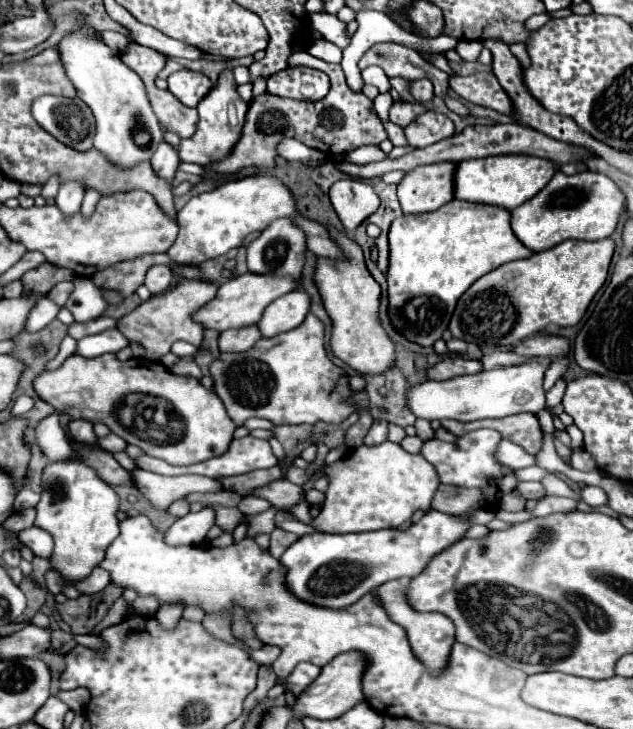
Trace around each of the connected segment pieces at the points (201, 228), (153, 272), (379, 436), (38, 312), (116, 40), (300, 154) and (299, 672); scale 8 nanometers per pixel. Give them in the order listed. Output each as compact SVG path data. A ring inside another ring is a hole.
M253 175L239 181L223 183L221 187L193 197L179 211L179 235L169 257L181 265L197 265L201 261L219 257L233 247L241 247L241 241L253 233L263 231L273 219L295 213L295 199L281 179L271 175Z
M153 265L149 267L147 275L145 275L145 287L155 295L161 293L169 287L171 283L171 269L167 265Z
M375 419L367 437L365 437L365 445L377 445L387 441L387 421L385 419Z
M39 299L39 303L35 303L35 307L29 311L29 317L25 321L23 333L31 333L31 331L39 331L45 325L49 325L55 317L57 317L59 307L49 301L49 299Z
M105 31L103 33L103 39L105 39L105 43L111 47L111 49L115 49L115 51L123 51L123 47L127 47L129 45L129 39L123 35L123 33L115 33L115 31Z
M283 139L283 141L279 141L279 145L277 145L277 155L281 155L281 157L287 159L287 161L307 161L307 163L311 163L313 167L315 167L321 159L325 159L325 155L323 155L321 151L307 147L307 145L303 145L301 141L297 141L297 139Z
M298 663L293 672L284 681L284 683L287 683L284 684L285 690L291 691L297 697L318 677L320 671L321 668L311 663Z

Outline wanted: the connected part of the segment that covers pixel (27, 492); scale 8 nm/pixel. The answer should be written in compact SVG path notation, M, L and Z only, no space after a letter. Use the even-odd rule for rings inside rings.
M21 489L15 501L15 511L21 511L25 507L35 507L39 503L39 493L31 491L31 489Z

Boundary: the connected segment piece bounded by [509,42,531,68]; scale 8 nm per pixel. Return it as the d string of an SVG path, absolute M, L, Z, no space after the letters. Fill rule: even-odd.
M522 42L515 43L509 46L511 52L518 58L523 68L529 67L531 60L529 59L526 45Z

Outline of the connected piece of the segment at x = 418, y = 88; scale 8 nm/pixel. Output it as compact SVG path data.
M417 79L409 83L409 91L415 101L429 101L433 99L433 85L429 79Z

